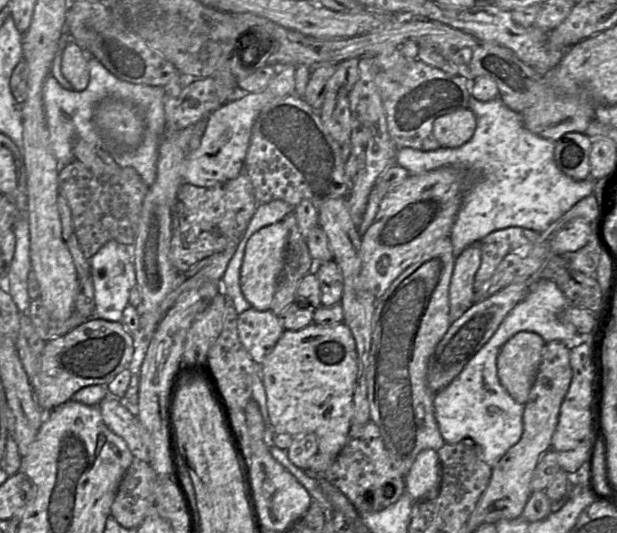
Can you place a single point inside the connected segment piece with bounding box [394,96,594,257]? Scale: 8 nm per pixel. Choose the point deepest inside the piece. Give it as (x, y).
(519, 184)

